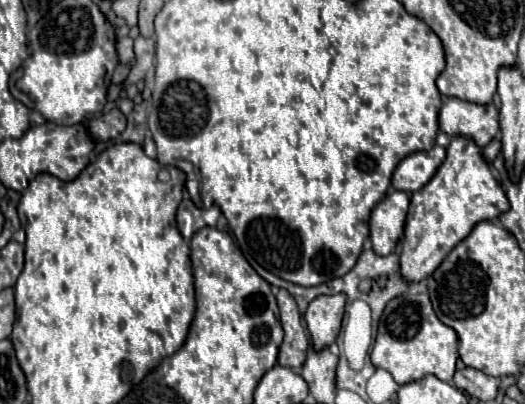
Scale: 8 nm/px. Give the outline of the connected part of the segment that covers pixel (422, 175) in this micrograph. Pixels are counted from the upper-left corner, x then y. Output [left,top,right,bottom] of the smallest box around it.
[393,145,445,193]

